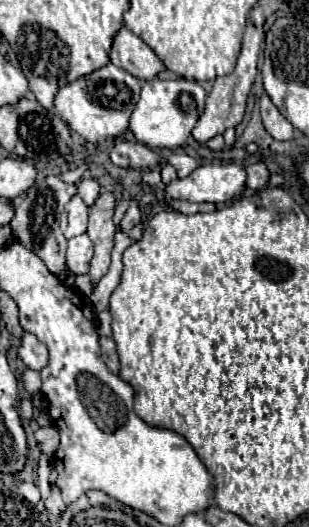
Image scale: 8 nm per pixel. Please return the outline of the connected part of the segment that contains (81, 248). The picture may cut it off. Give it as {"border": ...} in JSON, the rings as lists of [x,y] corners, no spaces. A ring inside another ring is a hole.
{"border":[[[78,235],[68,241],[68,253],[66,253],[66,267],[74,275],[84,275],[90,269],[92,261],[92,241],[88,235]]]}

